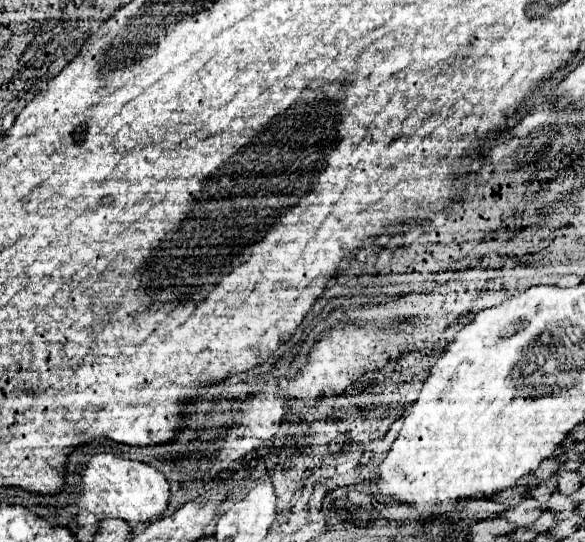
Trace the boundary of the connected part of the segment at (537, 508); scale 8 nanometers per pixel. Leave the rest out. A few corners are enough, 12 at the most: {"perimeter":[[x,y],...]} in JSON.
{"perimeter":[[526,498],[516,508],[500,518],[526,526],[536,522],[546,510],[548,502]]}

